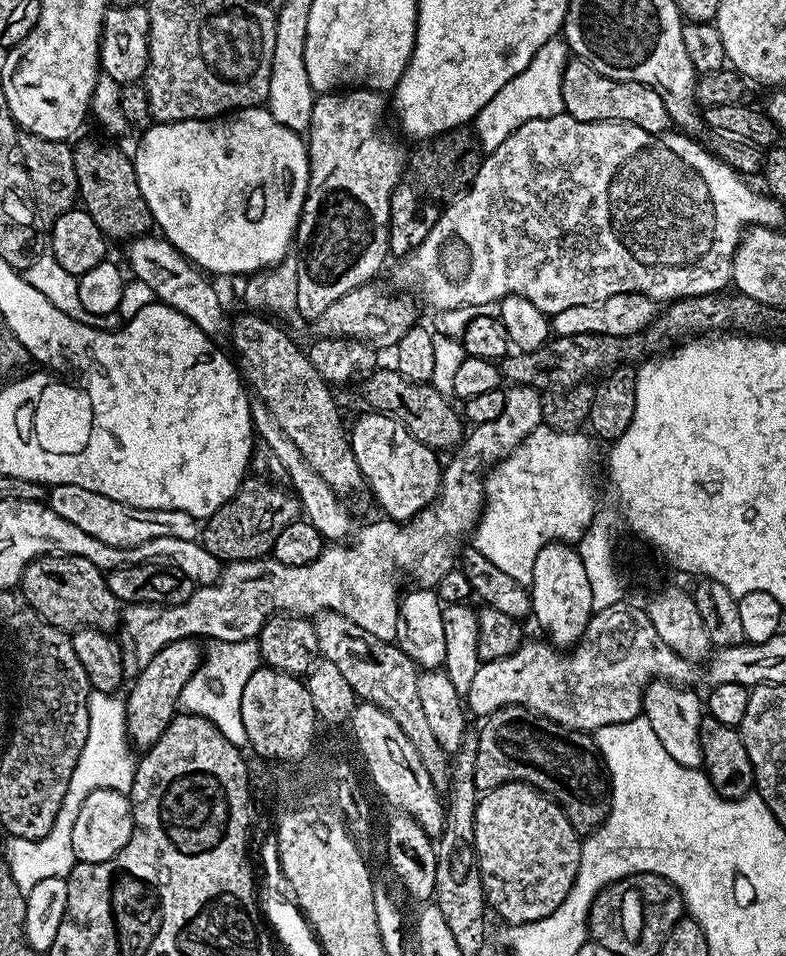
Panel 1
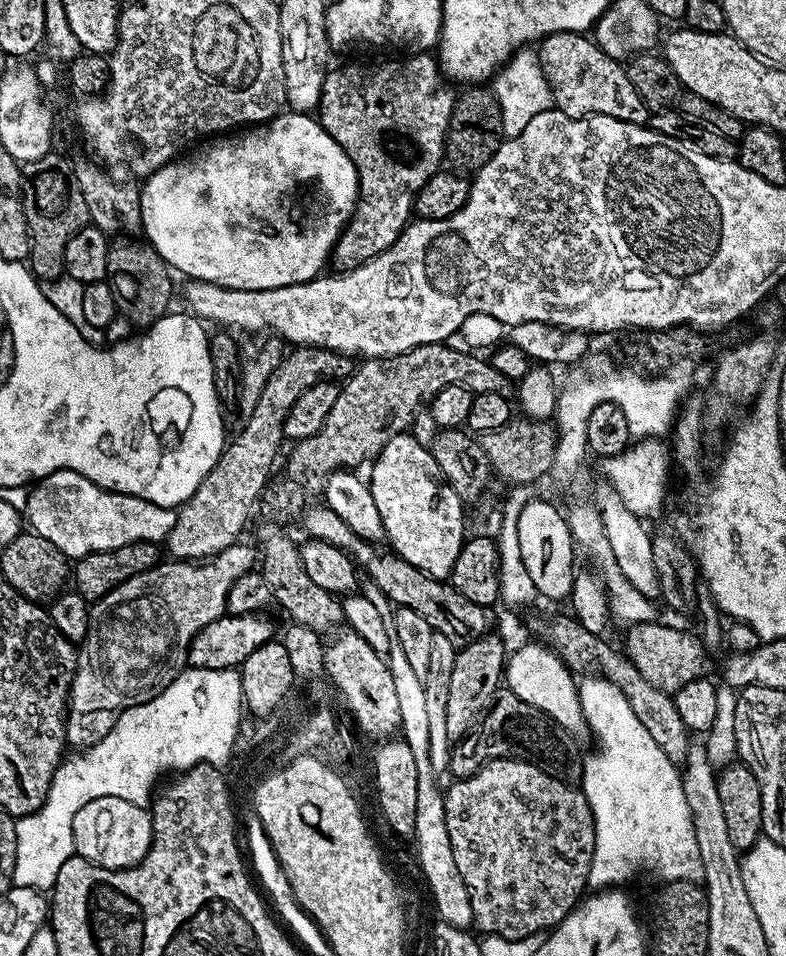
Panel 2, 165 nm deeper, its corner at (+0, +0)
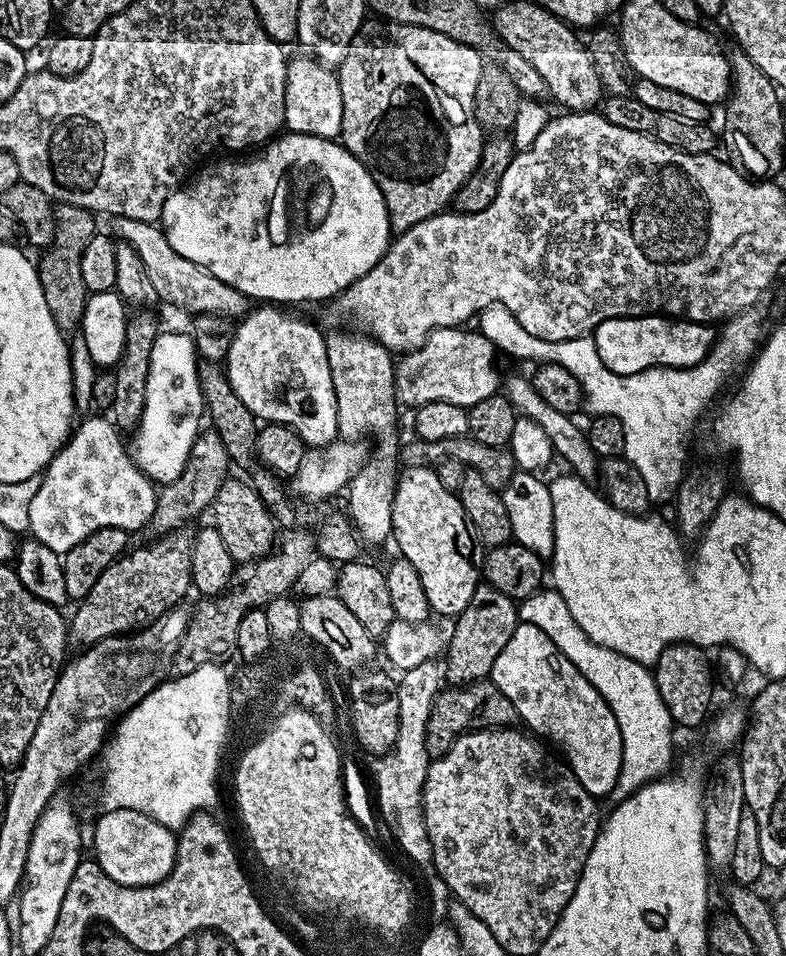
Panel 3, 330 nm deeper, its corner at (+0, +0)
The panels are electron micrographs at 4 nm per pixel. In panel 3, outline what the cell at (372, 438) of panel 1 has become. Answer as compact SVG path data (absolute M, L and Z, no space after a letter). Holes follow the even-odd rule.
M408 466L399 473L396 482L396 493L394 494L394 506L392 507L392 540L394 544L400 547L399 555L410 562L410 566L414 566L414 570L418 570L418 578L422 578L422 590L426 590L426 598L430 598L430 606L433 613L438 617L449 616L455 618L459 616L462 610L466 610L466 606L472 603L472 595L477 584L482 580L482 556L481 553L476 553L478 549L478 537L472 530L472 524L468 520L466 510L462 506L459 495L457 493L446 490L442 483L438 480L438 474L435 467L432 466Z

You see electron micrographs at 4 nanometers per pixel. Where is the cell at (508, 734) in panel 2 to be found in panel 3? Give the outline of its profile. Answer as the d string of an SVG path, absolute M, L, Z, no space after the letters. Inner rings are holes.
M491 679L475 680L463 686L448 686L434 698L434 706L430 710L430 722L426 722L426 750L429 757L435 758L446 754L450 746L465 732L477 732L493 726L512 726L518 717L514 710L514 702L498 690Z

